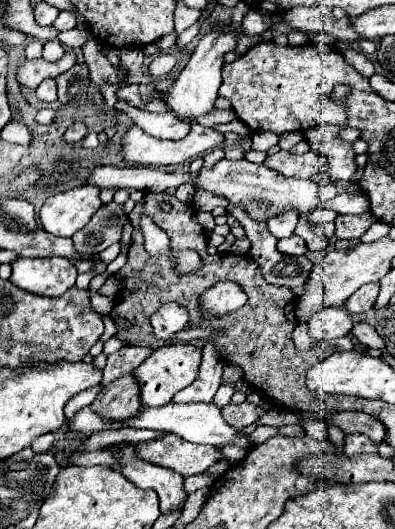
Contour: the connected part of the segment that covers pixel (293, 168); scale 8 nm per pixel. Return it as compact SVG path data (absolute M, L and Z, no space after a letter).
M279 151L267 157L265 165L279 171L285 177L297 177L297 179L311 179L319 173L329 171L329 163L323 159L323 155L317 155L313 151L307 151L303 155L291 151Z

